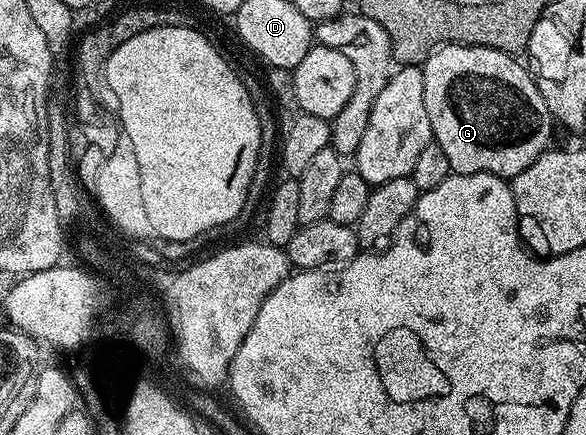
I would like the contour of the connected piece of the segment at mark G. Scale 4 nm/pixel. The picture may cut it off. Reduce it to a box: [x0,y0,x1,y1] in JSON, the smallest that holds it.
[422,44,554,178]

